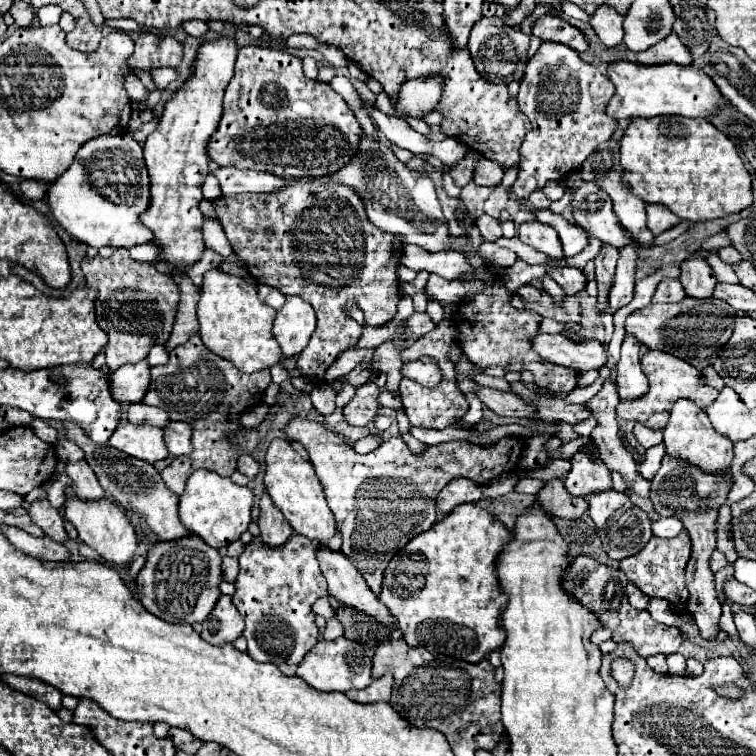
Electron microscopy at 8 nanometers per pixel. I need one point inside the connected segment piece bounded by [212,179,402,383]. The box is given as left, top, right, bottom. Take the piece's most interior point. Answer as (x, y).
(312, 239)

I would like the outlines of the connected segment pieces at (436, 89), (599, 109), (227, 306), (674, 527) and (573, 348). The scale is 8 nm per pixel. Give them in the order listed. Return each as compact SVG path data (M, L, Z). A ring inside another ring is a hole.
M440 77L406 81L400 89L396 111L402 115L422 117L424 113L434 111L440 95L442 95L442 79Z
M542 43L540 49L528 59L526 73L520 81L518 105L520 111L530 119L532 131L526 135L520 147L520 173L512 185L512 191L518 199L528 199L532 191L542 189L548 181L560 181L568 177L568 171L578 171L594 147L612 137L618 127L618 119L606 115L608 99L614 95L614 85L606 75L602 75L594 65L588 65L580 55L560 43Z
M212 269L204 275L202 295L198 301L198 321L204 345L216 355L232 361L240 371L254 373L280 363L282 351L272 335L276 311L258 299L258 285Z
M660 517L658 521L652 521L652 533L656 537L676 537L682 529L682 521L676 517Z
M538 333L536 339L532 341L532 347L542 359L574 369L578 373L590 369L602 369L608 361L608 355L598 341L588 339L582 343L574 343L562 333L556 335Z

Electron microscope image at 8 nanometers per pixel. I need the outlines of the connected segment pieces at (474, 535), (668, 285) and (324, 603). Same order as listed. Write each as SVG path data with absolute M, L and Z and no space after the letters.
M466 503L456 507L432 529L416 535L404 549L400 549L384 571L384 583L378 599L396 617L404 641L410 647L424 647L428 651L448 655L454 659L480 663L492 651L504 645L506 631L502 627L502 609L508 603L496 575L496 559L510 543L510 531L478 505Z
M664 279L658 283L652 301L654 303L678 303L684 297L686 297L686 293L684 293L684 287L678 279Z
M320 597L320 599L312 605L312 611L314 611L316 615L322 615L324 619L332 619L332 617L334 617L334 607L332 607L332 603L330 603L328 597Z

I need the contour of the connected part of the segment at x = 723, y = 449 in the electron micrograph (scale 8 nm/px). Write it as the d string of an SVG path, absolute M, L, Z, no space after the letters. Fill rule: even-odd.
M680 399L672 407L670 423L664 429L664 447L668 455L676 459L684 459L686 463L694 463L694 467L700 467L700 471L708 471L708 473L724 473L734 459L732 441L718 435L708 415L704 411L698 411L696 403L690 403L688 399Z

